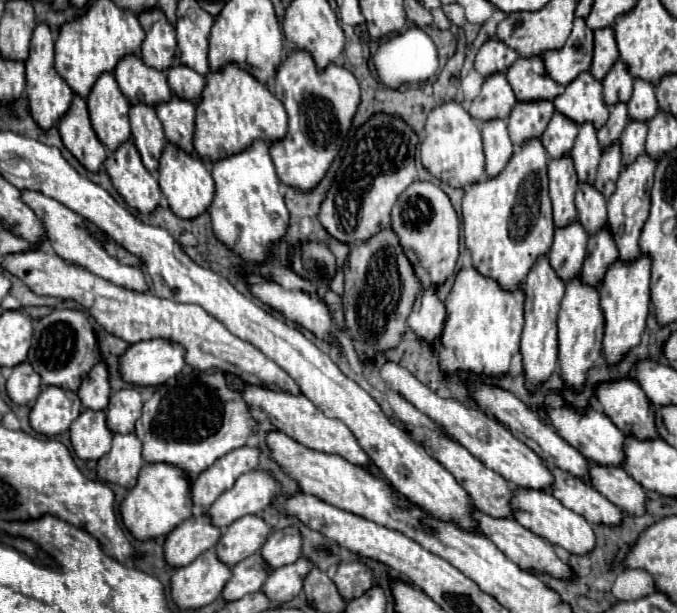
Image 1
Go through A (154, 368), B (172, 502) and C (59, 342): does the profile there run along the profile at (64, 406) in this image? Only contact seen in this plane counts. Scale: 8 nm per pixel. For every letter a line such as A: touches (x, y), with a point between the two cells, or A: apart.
A: apart
B: apart
C: touches (60, 387)

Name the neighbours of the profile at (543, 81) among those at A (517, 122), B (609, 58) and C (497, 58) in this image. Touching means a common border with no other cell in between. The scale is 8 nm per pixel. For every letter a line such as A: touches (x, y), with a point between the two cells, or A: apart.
A: touches (534, 100)
B: apart
C: touches (512, 64)

